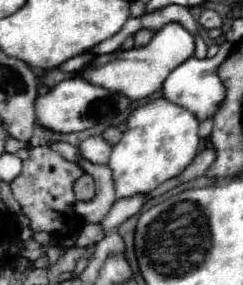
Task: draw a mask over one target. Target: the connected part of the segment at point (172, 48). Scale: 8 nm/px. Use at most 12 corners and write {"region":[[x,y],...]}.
{"region":[[177,22],[147,46],[95,56],[75,76],[127,94],[155,94],[191,58],[195,38]]}

